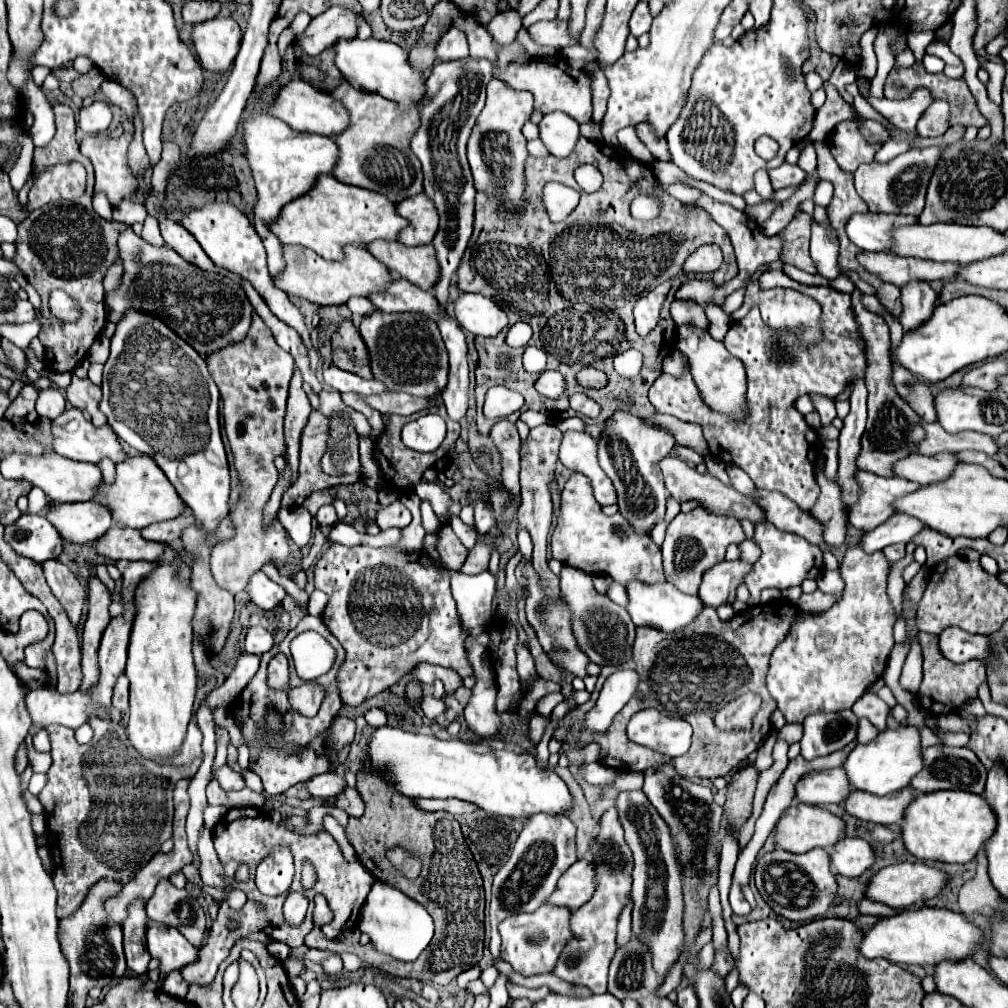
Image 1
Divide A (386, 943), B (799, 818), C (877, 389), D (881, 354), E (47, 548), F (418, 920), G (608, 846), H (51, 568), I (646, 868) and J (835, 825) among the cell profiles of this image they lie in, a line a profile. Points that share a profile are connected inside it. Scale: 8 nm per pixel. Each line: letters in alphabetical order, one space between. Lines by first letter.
A F
B J
C D
E
G
H
I

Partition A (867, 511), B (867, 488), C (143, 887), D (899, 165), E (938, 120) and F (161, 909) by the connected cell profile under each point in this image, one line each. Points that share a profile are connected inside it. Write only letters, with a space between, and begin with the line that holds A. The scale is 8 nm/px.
A B
C
D
E
F

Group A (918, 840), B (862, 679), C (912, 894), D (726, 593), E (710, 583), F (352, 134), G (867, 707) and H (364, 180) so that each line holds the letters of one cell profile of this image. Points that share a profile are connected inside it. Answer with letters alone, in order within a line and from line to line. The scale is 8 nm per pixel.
A
B
C
D E
F H
G

